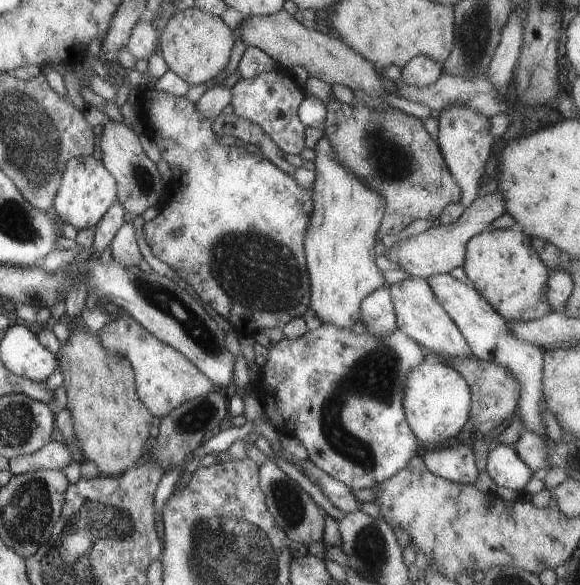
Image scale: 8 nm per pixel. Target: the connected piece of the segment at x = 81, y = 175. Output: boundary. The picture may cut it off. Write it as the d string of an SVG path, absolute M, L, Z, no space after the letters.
M94 156L71 158L63 171L63 179L53 199L55 212L63 223L73 225L78 230L95 228L103 219L107 209L118 199L118 183L115 177L104 166L104 163Z

